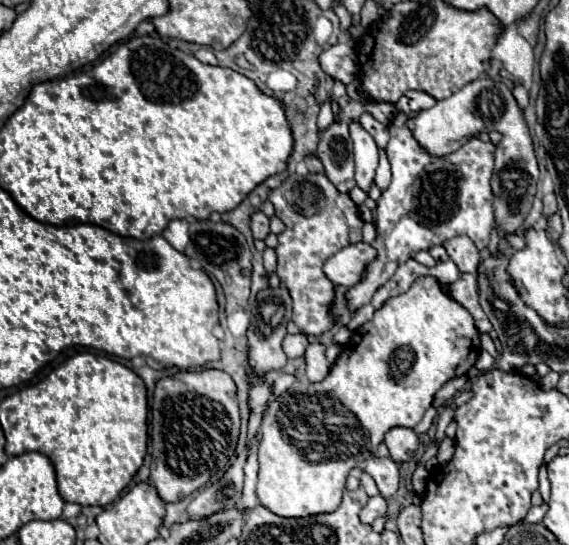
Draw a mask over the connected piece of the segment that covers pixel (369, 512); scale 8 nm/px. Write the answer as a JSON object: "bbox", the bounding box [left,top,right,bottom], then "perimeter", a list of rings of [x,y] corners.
{"bbox":[359,495,387,525],"perimeter":[[[375,495],[375,497],[371,497],[369,503],[363,507],[359,519],[361,519],[361,523],[371,525],[377,517],[383,517],[385,511],[387,511],[387,503],[385,503],[385,499],[383,499],[381,495]]]}

